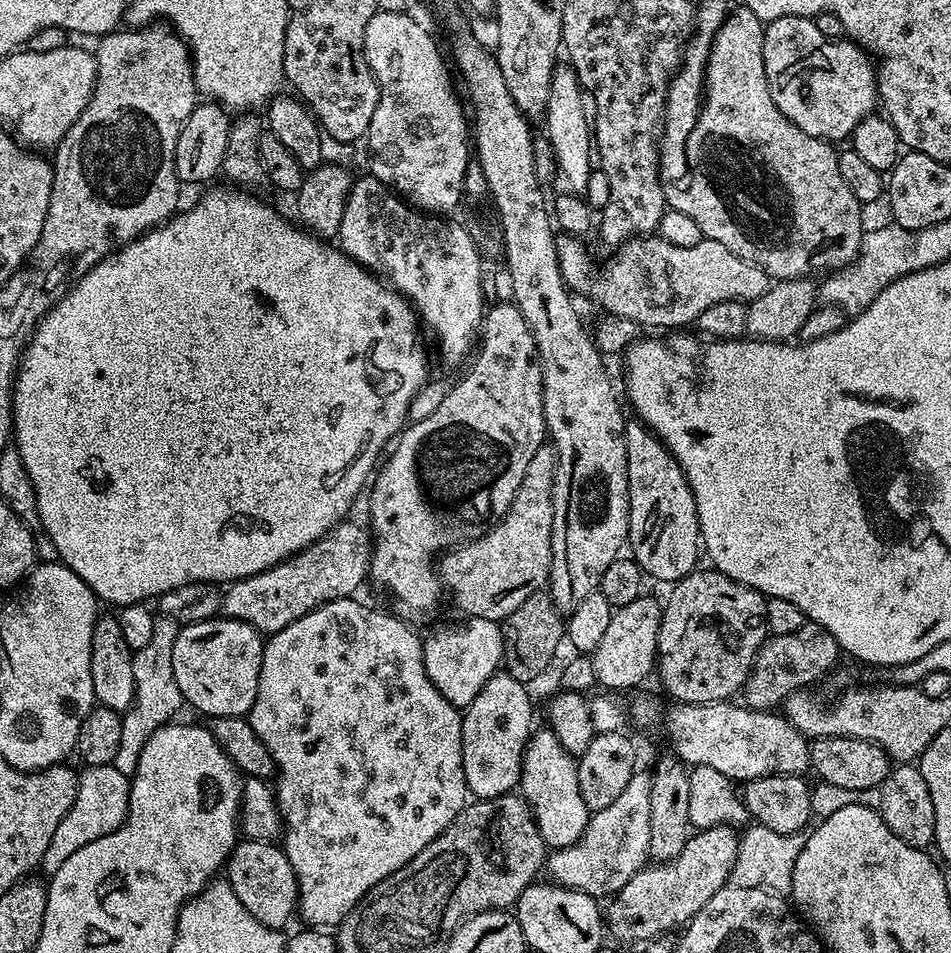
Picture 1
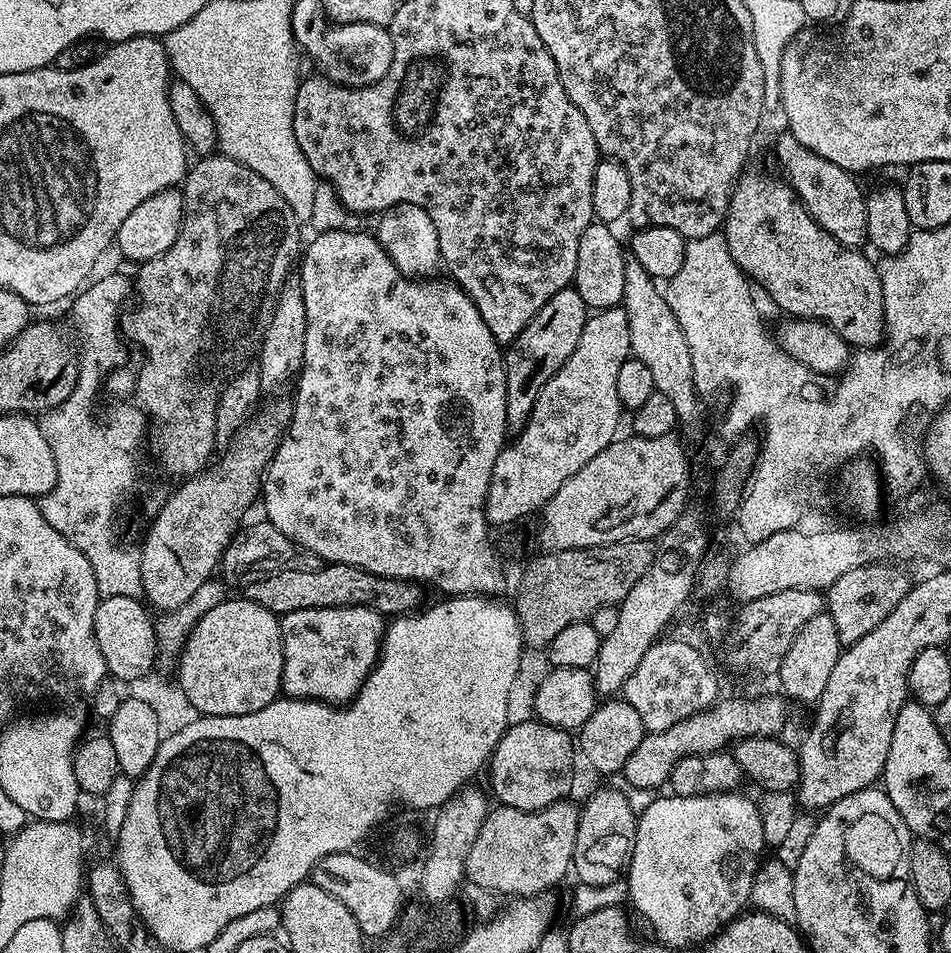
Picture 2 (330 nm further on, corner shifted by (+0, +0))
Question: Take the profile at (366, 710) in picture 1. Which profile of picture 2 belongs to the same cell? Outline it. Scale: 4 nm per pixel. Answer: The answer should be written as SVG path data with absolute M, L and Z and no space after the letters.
M311 608L283 613L280 616L284 639L280 683L283 695L323 700L333 706L347 704L376 666L385 627L385 617L372 608Z

